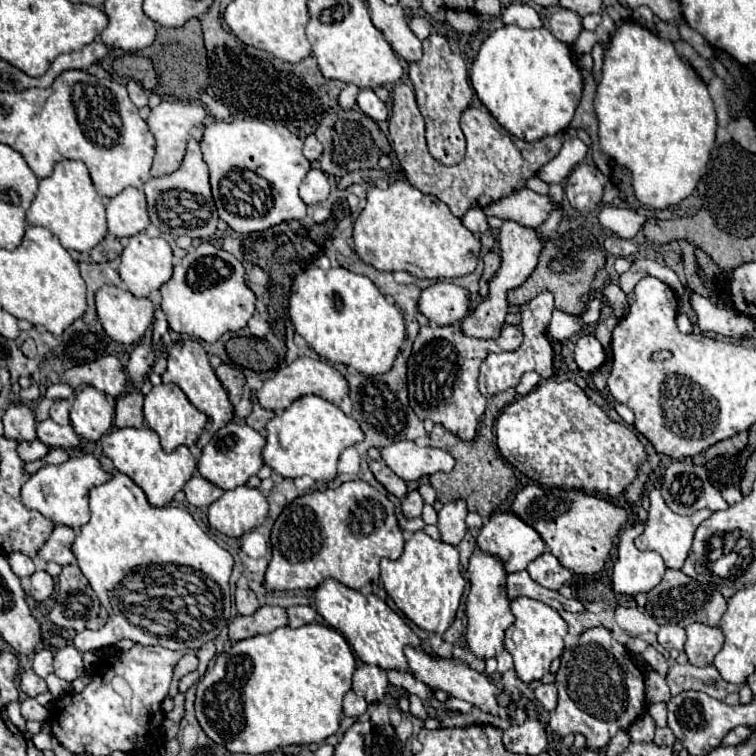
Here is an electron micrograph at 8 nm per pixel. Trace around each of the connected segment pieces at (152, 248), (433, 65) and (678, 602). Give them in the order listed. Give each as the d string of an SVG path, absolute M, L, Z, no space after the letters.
M137 233L129 237L129 243L121 253L119 275L133 295L149 297L171 279L171 259L171 247L163 237Z
M433 33L423 41L423 57L417 63L409 63L409 79L413 83L419 111L427 125L425 137L429 153L435 161L443 165L461 163L465 155L465 137L459 129L459 117L473 99L473 89L469 83L465 61L451 51L443 35Z
M667 569L663 575L663 581L647 593L645 609L659 625L675 623L675 625L687 627L695 621L705 623L705 625L719 625L723 613L727 611L727 601L711 585L703 585L703 583L687 577L685 573L681 573L677 569Z

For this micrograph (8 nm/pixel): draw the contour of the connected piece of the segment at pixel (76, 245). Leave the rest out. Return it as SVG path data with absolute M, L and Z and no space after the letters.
M59 161L49 177L39 179L37 195L27 211L27 223L47 227L69 251L91 251L105 237L105 203L95 193L87 167L81 161Z

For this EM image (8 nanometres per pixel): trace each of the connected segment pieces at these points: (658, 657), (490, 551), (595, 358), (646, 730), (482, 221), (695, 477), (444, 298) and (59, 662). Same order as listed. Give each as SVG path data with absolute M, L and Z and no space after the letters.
M647 647L645 649L645 653L643 653L643 657L645 657L645 661L659 673L659 675L667 675L667 671L669 671L669 665L667 665L667 659L655 649L655 647Z
M507 511L493 515L483 525L483 529L477 535L477 545L483 553L497 557L503 563L507 573L517 573L517 571L527 569L527 565L545 551L545 545L543 545L539 533L535 533L535 529L531 529L527 523L523 523L519 517L515 517L513 513L507 513Z
M583 335L575 343L575 361L577 361L581 371L593 373L605 361L605 351L603 351L601 343L593 335Z
M643 713L635 721L635 725L631 725L631 729L629 729L633 743L649 743L649 741L653 741L653 733L655 733L655 723L649 713Z
M469 209L463 217L463 225L475 235L475 237L481 237L489 225L487 225L487 217L483 213L483 209Z
M673 461L661 485L661 493L669 509L679 515L691 515L699 509L727 509L727 501L709 483L705 467L697 467L685 461Z
M437 281L421 291L419 311L437 325L455 325L463 317L467 317L469 303L471 301L467 289L453 283Z
M65 645L55 651L55 675L73 681L79 675L83 675L83 661L81 651L77 651L73 645Z

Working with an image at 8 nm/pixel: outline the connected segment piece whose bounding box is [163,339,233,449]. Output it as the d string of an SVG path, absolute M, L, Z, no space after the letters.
M185 339L185 341L177 341L169 353L167 353L167 371L163 373L163 383L175 383L191 401L191 405L195 405L199 411L203 411L207 415L207 425L205 431L201 433L201 437L197 439L197 447L203 449L205 443L213 437L213 433L217 429L221 429L225 423L229 423L233 419L233 407L227 399L227 393L221 385L221 381L217 379L215 371L209 365L209 357L203 349L203 345L199 341L193 339Z

